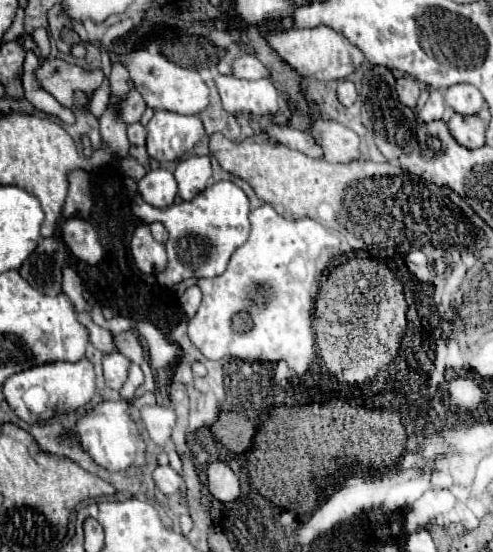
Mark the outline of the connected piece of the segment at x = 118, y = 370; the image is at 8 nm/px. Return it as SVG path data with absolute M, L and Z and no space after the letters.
M108 353L102 359L102 369L104 369L104 381L108 387L120 391L120 387L126 381L126 369L128 369L128 357L122 353Z

